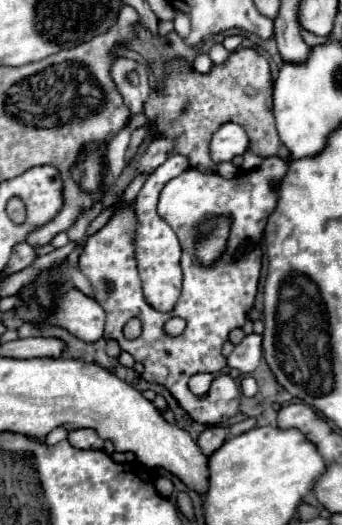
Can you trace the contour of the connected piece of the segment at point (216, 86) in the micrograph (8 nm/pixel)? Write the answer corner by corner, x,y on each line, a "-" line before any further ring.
255,49
233,51
225,63
213,65
209,73
197,73
185,59
173,59
167,69
163,83
151,89
143,115
149,119
149,127
155,125
155,133
173,141
171,153
189,157
189,165
203,173
215,173
217,163
209,157
211,135
223,123
237,123
249,135
249,151
259,157
281,157
289,159
291,153
281,143
275,129
273,115
273,77
265,57

